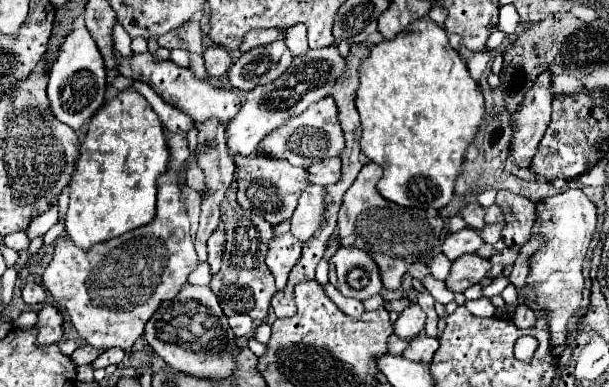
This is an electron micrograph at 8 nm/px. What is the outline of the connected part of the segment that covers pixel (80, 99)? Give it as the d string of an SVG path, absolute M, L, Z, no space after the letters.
M74 29L66 37L58 59L50 69L50 83L48 83L50 109L62 123L78 131L102 107L104 95L106 95L104 59L90 33L86 29Z

